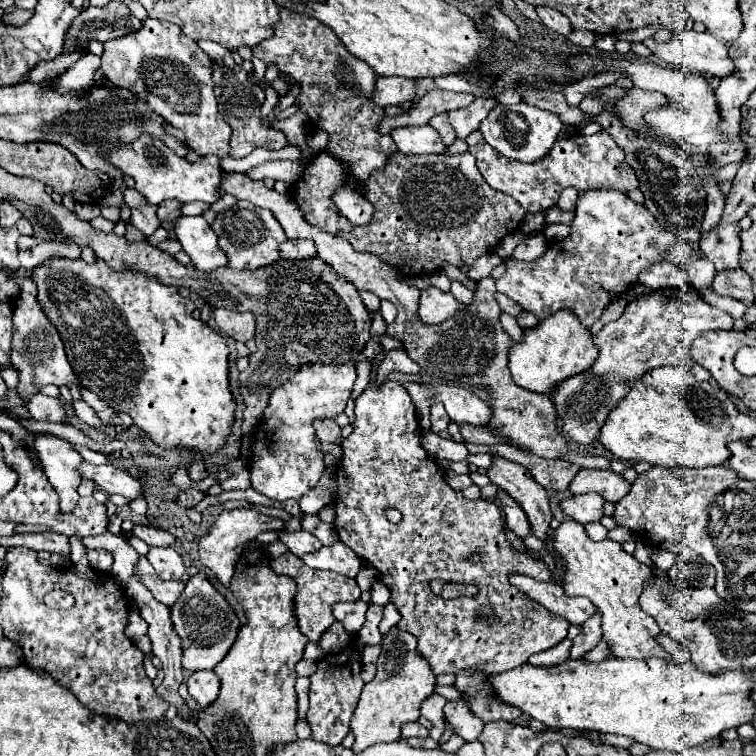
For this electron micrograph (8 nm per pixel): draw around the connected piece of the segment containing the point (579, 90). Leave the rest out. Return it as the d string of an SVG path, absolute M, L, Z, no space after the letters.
M606 71L606 73L598 73L598 75L592 75L592 77L586 77L586 79L580 79L576 83L570 83L566 87L566 101L570 107L576 107L580 105L580 101L584 99L586 93L594 91L594 89L600 89L600 87L606 87L618 79L622 79L624 75L616 73L616 71Z

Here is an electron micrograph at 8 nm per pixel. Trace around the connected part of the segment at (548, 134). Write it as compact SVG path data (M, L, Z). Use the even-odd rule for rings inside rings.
M528 103L518 105L496 105L488 117L484 119L484 139L502 155L510 159L518 159L524 163L534 163L542 159L558 139L558 133L562 131L564 123L560 123L558 115L552 115L550 111L542 111L538 107L532 107Z

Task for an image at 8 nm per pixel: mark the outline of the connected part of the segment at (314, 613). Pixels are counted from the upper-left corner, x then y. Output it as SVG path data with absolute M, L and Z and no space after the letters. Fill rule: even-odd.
M286 551L284 555L280 555L278 559L270 561L270 567L278 573L278 575L288 575L298 583L298 593L296 593L296 617L298 617L298 625L300 631L312 641L316 643L320 639L320 635L336 621L332 617L332 605L338 601L358 601L360 599L360 587L354 579L340 575L336 571L322 571L322 569L314 569L308 567L300 557L292 555L290 551Z

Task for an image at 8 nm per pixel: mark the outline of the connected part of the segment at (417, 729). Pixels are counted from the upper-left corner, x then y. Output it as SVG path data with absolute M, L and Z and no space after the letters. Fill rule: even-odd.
M406 723L404 727L402 727L402 739L406 741L406 739L410 739L410 737L428 737L428 729L426 727L422 727L420 723Z

